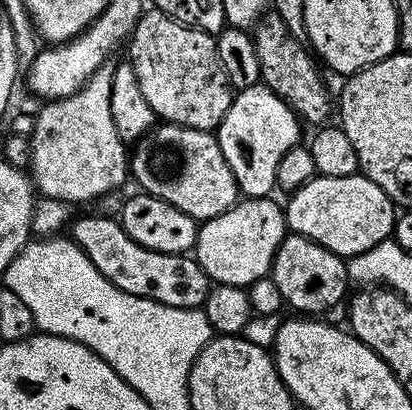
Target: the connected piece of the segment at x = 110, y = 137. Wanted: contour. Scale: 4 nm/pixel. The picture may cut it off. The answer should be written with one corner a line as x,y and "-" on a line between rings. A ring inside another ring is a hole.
108,59
73,95
46,102
42,106
44,109
35,113
36,127
29,136
31,148
29,176
34,188
44,198
68,203
91,201
94,197
105,196
110,189
115,189
123,180
128,180
129,149
117,135
110,106
115,66
116,62

